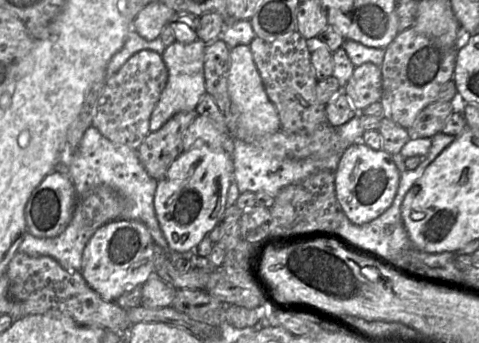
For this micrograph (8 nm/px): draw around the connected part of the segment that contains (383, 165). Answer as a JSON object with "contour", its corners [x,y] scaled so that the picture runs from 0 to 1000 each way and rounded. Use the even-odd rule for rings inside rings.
{"contour":[[[747,411],[714,449],[699,499],[699,566],[708,603],[727,641],[741,656],[779,644],[818,595],[835,525],[835,504],[818,452],[802,437],[783,440]]]}

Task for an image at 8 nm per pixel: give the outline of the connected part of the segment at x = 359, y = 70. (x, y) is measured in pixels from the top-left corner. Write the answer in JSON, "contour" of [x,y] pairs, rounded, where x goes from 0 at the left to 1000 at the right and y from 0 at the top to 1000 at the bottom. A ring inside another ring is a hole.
{"contour":[[[760,184],[741,195],[716,268],[749,329],[766,309],[793,297],[797,277],[795,195],[779,184]]]}

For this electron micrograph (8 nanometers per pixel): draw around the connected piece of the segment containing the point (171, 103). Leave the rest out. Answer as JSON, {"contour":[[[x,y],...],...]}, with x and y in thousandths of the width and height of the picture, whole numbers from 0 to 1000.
{"contour":[[[409,114],[395,128],[363,120],[336,157],[351,201],[351,233],[317,324],[311,362],[313,382],[326,382],[336,373],[372,327],[409,321],[420,280],[430,271],[426,224],[426,146],[430,131],[432,125],[418,114]]]}

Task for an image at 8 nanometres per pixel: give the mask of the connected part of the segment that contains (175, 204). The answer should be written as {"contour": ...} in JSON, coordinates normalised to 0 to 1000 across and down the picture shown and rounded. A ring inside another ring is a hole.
{"contour":[[[432,423],[403,429],[378,446],[355,481],[344,516],[330,528],[322,609],[336,673],[361,735],[401,732],[459,644],[474,606],[474,566],[489,501],[486,464],[466,440],[451,440]]]}

